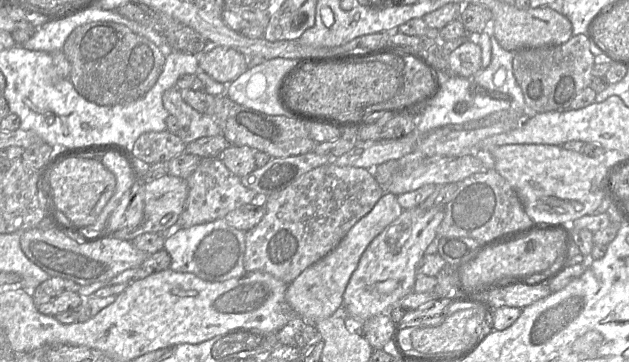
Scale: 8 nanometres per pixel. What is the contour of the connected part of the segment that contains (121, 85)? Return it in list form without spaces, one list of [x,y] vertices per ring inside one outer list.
[[[98,21],[75,28],[64,45],[71,64],[70,80],[93,104],[123,105],[142,98],[162,73],[165,55],[150,40],[114,22]]]

